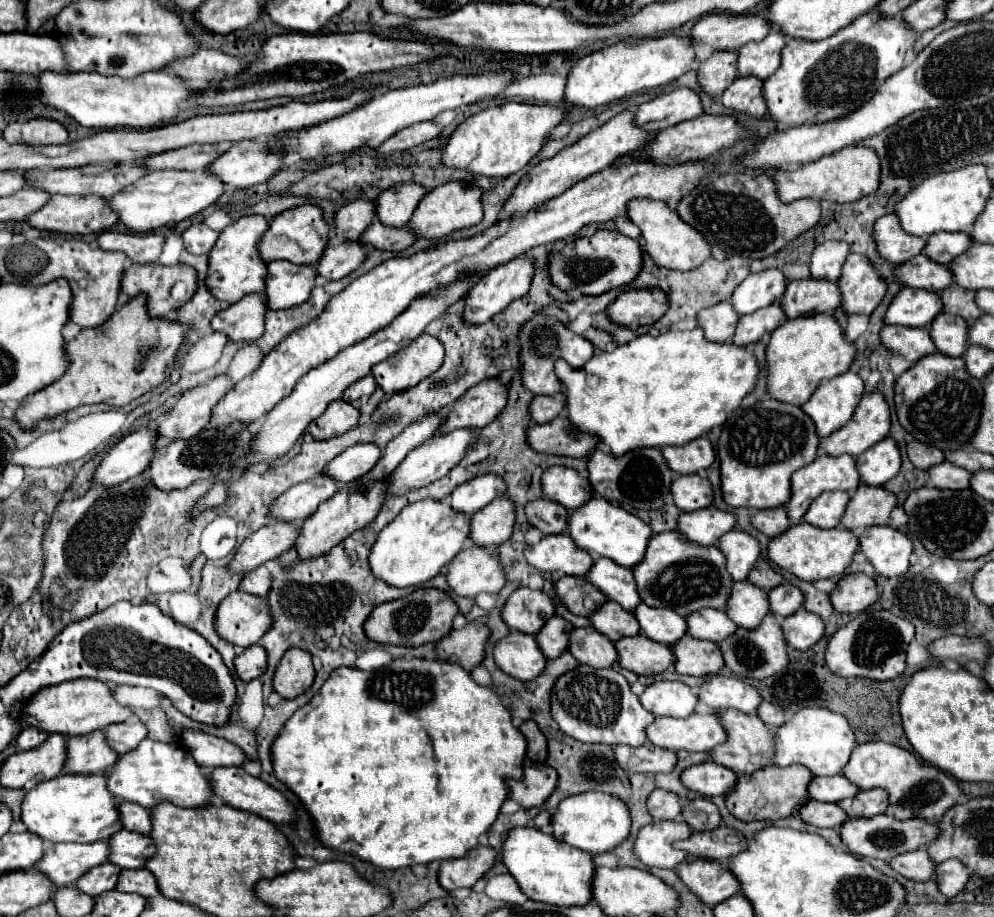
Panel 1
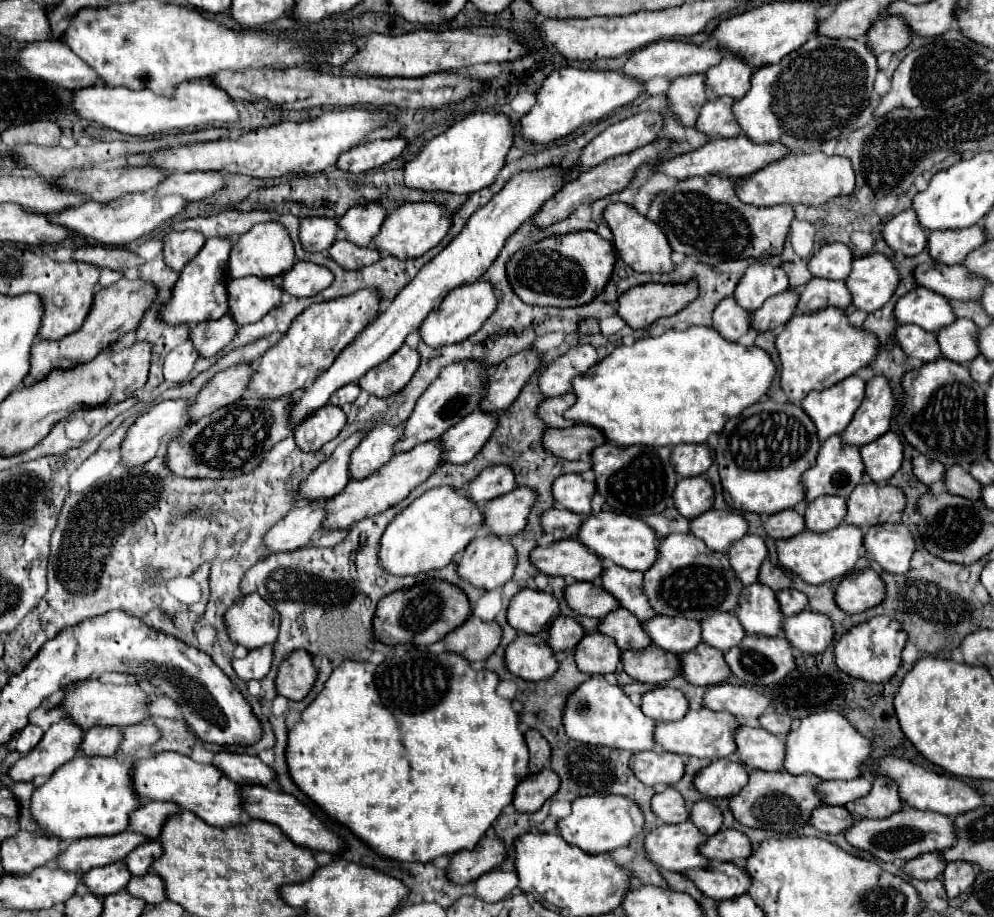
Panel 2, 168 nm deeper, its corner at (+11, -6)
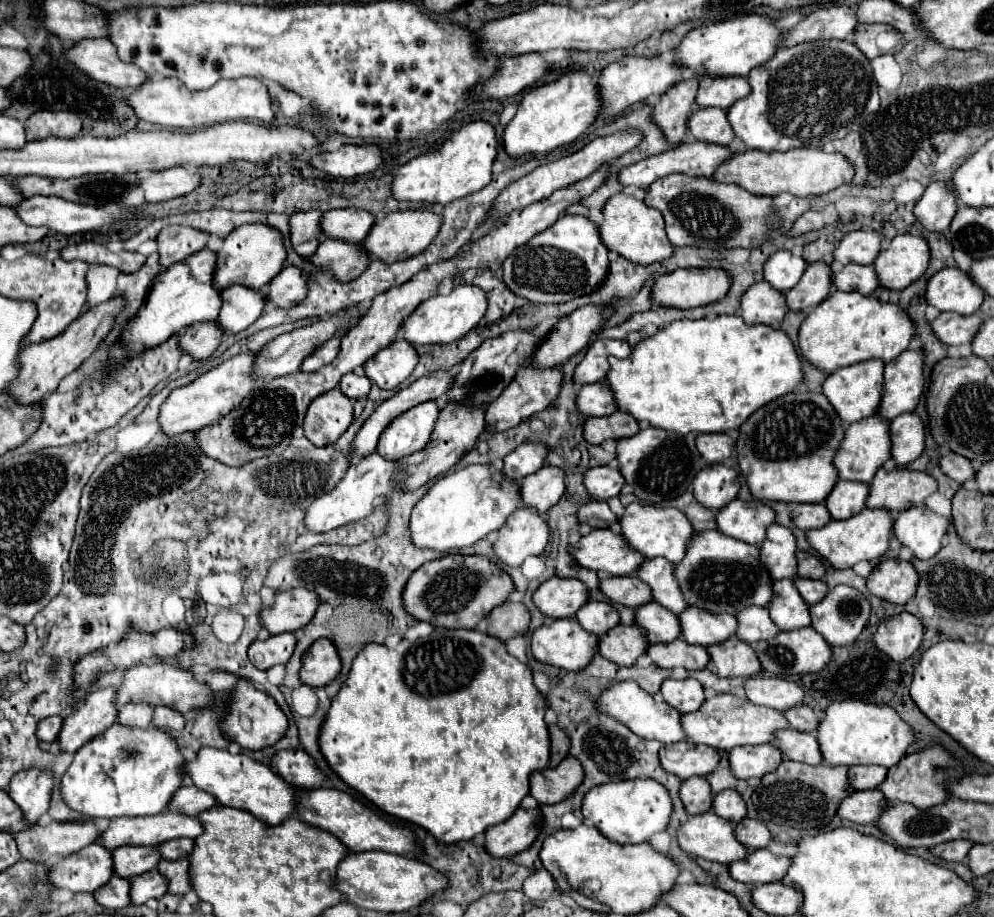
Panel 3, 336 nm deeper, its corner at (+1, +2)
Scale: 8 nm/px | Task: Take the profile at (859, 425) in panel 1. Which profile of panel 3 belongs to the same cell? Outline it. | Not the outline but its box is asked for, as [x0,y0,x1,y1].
[880,349,924,419]

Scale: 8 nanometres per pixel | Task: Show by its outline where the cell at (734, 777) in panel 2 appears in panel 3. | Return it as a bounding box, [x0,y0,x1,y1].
[730,743,782,779]

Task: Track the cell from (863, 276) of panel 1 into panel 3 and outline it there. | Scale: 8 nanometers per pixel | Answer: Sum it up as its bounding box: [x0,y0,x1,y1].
[874,235,930,289]

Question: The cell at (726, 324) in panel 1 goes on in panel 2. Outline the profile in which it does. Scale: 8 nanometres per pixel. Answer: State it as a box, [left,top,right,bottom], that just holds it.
[712,297,750,341]

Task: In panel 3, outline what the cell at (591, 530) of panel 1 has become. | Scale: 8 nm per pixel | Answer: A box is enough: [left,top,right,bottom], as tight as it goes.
[620,503,694,563]

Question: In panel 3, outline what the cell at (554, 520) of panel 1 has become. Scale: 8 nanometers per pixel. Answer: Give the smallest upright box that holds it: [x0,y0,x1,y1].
[578,501,618,527]

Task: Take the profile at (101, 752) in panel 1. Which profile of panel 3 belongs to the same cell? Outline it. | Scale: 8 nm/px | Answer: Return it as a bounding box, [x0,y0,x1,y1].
[118,703,154,727]

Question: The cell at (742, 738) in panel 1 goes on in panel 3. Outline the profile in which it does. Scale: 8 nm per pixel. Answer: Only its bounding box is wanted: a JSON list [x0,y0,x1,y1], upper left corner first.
[774,729,822,765]

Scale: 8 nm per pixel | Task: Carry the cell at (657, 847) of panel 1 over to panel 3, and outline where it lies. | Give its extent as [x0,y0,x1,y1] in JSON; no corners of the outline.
[678,811,748,865]

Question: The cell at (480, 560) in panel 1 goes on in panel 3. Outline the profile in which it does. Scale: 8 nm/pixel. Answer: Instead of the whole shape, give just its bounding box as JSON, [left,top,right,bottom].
[494,507,550,567]

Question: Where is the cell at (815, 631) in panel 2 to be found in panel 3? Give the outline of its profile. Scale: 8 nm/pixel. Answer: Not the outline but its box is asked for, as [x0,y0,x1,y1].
[810,585,872,647]

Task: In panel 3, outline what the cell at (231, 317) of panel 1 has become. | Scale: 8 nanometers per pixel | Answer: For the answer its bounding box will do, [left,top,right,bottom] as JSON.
[178,323,224,361]

